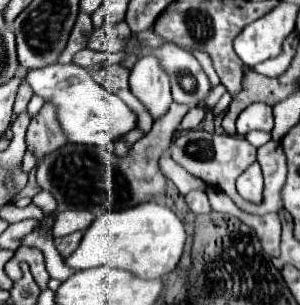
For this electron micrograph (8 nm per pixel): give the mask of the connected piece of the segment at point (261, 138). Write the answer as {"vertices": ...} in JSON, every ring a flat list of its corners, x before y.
{"vertices":[[254,130,254,132,248,132,244,138,246,138,252,146,260,148,260,146,264,146,266,142,272,140,272,134,270,134,270,132,262,132,262,130]]}

